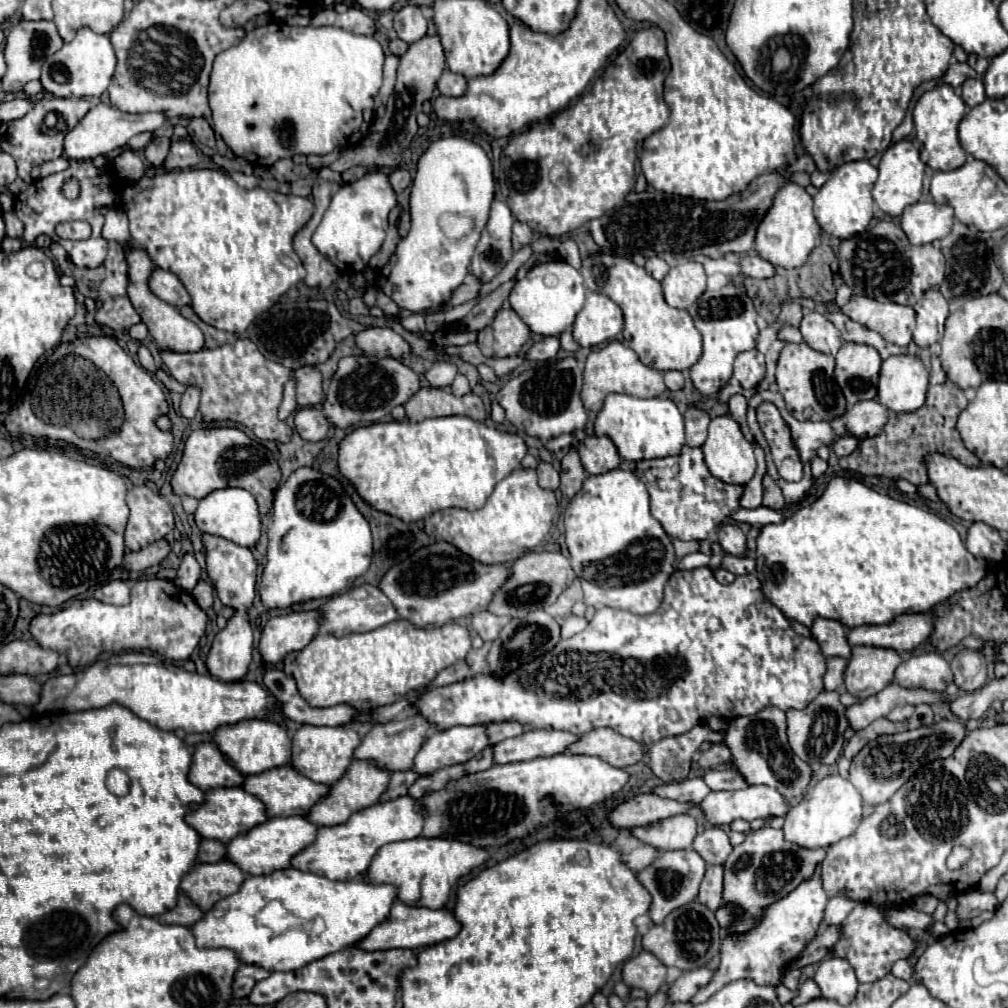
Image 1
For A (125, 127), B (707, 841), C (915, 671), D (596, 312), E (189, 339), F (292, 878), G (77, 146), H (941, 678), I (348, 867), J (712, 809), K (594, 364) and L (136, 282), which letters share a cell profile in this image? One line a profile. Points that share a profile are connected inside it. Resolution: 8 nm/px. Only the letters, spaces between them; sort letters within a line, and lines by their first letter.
A G
B
C H
D
E L
F
I
J
K

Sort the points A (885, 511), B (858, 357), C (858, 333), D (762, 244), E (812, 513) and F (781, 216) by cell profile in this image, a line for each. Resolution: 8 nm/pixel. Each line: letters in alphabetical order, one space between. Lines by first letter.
A E
B
C
D F

